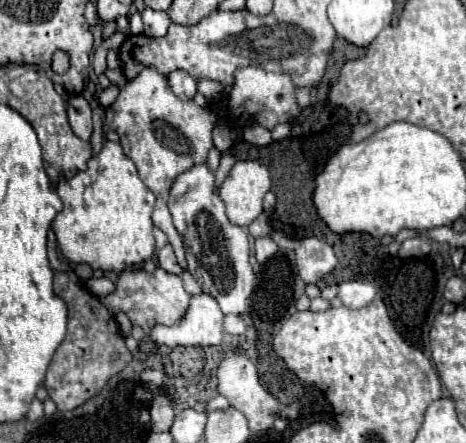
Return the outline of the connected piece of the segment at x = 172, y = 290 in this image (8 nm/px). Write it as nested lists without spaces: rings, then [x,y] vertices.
[[[157,266],[153,272],[145,272],[145,270],[121,272],[119,280],[115,284],[115,292],[109,294],[107,298],[103,298],[103,304],[107,306],[107,310],[111,310],[111,314],[125,312],[127,318],[131,320],[131,324],[143,328],[143,332],[149,336],[151,328],[155,324],[175,326],[177,322],[181,322],[181,318],[185,316],[185,310],[189,306],[189,300],[191,300],[191,296],[185,292],[181,276],[169,274]]]

